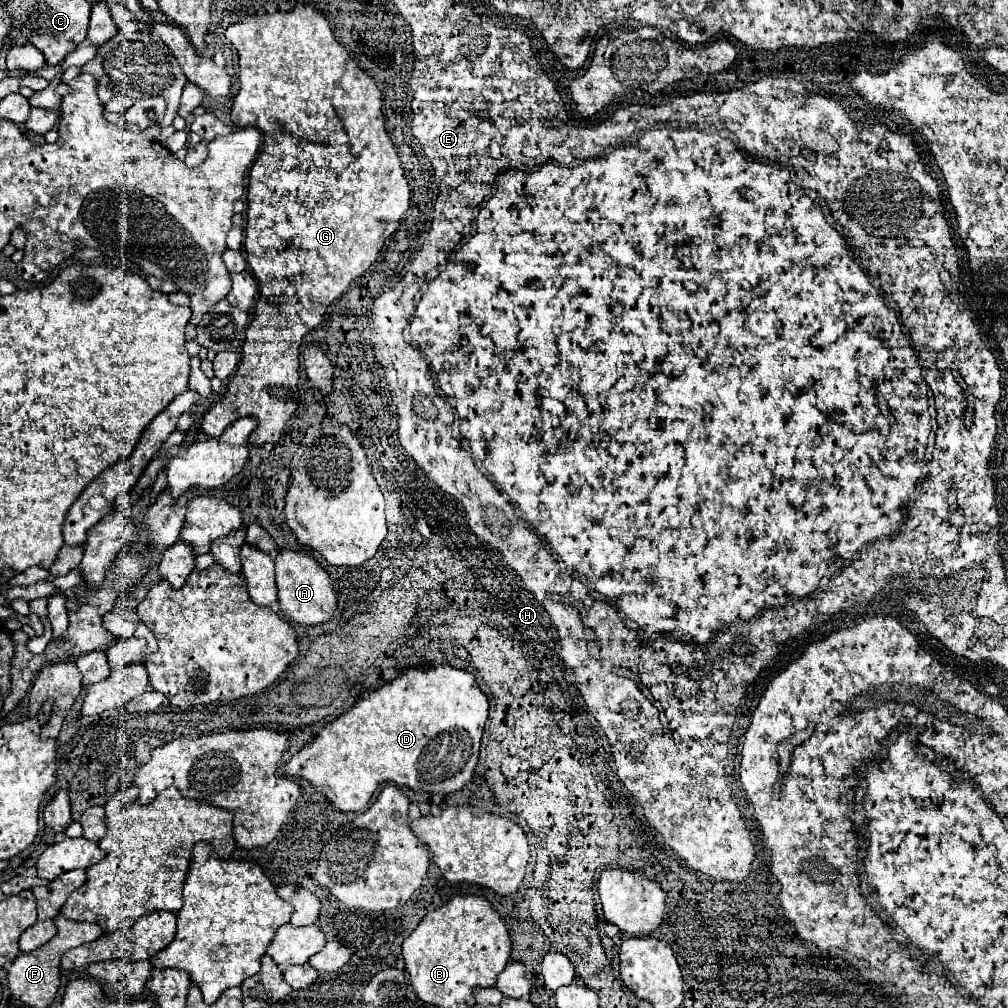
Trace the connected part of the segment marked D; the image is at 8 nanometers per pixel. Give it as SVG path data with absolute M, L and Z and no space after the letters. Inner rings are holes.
M449 664L407 668L393 682L369 692L345 714L325 724L323 730L291 756L283 766L283 774L307 780L317 788L339 812L361 812L369 804L373 792L381 784L407 786L429 794L451 794L461 790L473 776L479 758L479 744L487 720L489 702L477 686L473 674L457 670Z

